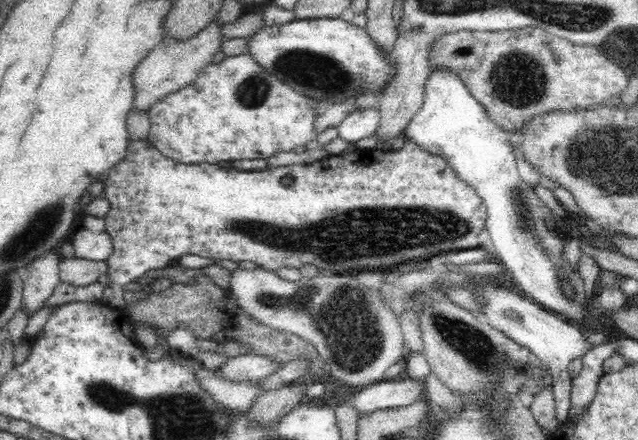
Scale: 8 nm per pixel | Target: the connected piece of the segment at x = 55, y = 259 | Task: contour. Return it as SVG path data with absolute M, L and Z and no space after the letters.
M50 250L36 258L23 271L23 297L21 306L32 318L44 308L44 302L60 284L59 264L62 259L58 250Z

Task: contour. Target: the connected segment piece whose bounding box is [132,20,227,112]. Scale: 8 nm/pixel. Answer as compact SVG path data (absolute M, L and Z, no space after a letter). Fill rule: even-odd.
M212 21L206 28L203 28L198 34L178 41L170 37L164 37L148 52L146 58L135 66L132 72L132 80L135 88L135 96L133 110L150 111L152 105L158 100L166 98L168 94L181 90L183 87L189 86L196 76L198 76L205 66L212 62L212 58L220 51L222 42L227 40L220 33L222 25L218 21Z

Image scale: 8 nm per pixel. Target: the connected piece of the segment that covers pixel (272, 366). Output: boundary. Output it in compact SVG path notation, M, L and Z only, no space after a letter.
M248 354L229 358L214 373L228 381L256 381L260 380L260 378L266 378L266 376L272 375L274 372L278 372L278 369L281 369L281 366L265 356Z

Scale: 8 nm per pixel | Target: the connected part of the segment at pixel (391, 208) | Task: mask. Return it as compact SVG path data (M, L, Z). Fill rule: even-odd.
M135 139L129 140L129 146L127 147L127 154L120 160L118 163L114 164L108 170L108 178L104 181L104 189L102 192L102 196L106 198L106 200L110 203L110 208L107 211L107 218L105 220L105 228L106 233L110 235L110 239L112 239L112 254L108 256L106 261L106 272L110 278L110 286L104 287L104 296L102 298L103 302L111 306L112 308L116 309L117 307L120 309L124 309L126 303L122 298L122 293L126 287L130 287L134 283L136 283L138 278L143 277L143 274L146 274L148 270L160 270L160 268L164 268L165 266L169 265L173 261L180 259L181 256L184 254L196 254L196 256L204 256L204 258L212 258L215 260L234 260L236 262L246 262L249 260L250 262L254 262L256 266L259 266L262 270L270 270L273 271L274 274L277 274L280 268L295 268L296 270L300 270L302 266L316 266L318 270L328 270L330 274L342 274L342 270L346 272L354 272L358 273L360 270L383 270L386 272L393 274L392 269L394 266L398 266L398 264L406 264L406 262L416 262L418 260L434 260L436 261L436 254L444 254L444 252L456 252L456 250L468 250L468 248L478 248L480 247L481 240L479 238L479 234L484 230L486 227L487 222L487 206L484 204L484 201L478 196L478 193L466 182L464 182L459 176L458 173L448 165L444 159L436 154L431 154L429 151L423 150L420 146L414 145L414 142L404 142L404 146L402 146L401 150L360 150L356 149L352 153L342 154L333 157L326 157L322 160L318 160L318 162L312 162L312 164L290 164L290 166L280 166L280 167L266 167L260 172L240 172L240 170L224 170L224 168L218 168L218 166L214 166L214 164L210 163L191 163L190 165L186 165L184 163L174 162L173 159L166 158L166 156L162 155L156 148L154 148L153 144L148 142L147 139ZM285 176L290 176L293 178L293 185L291 187L284 187L280 180Z

